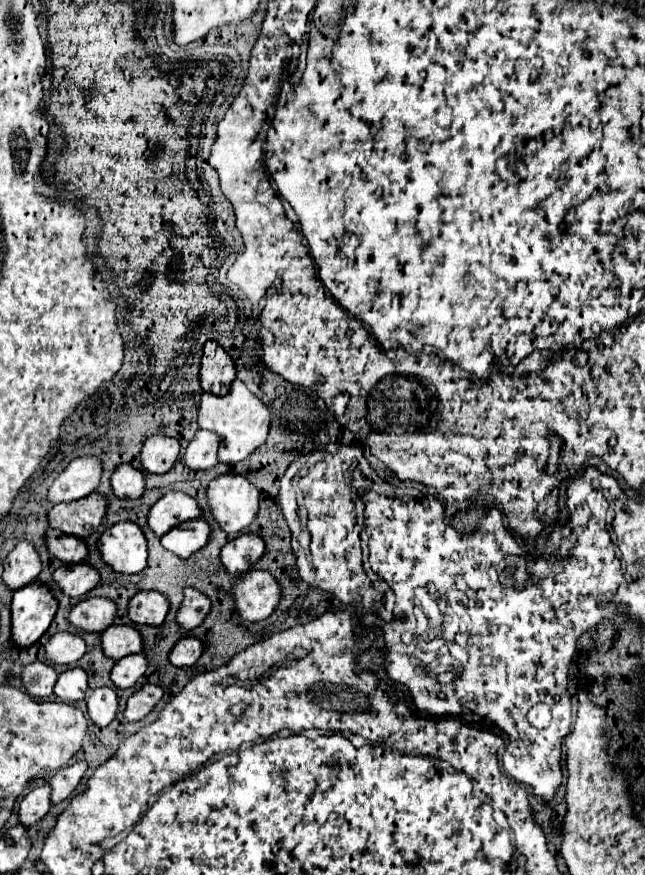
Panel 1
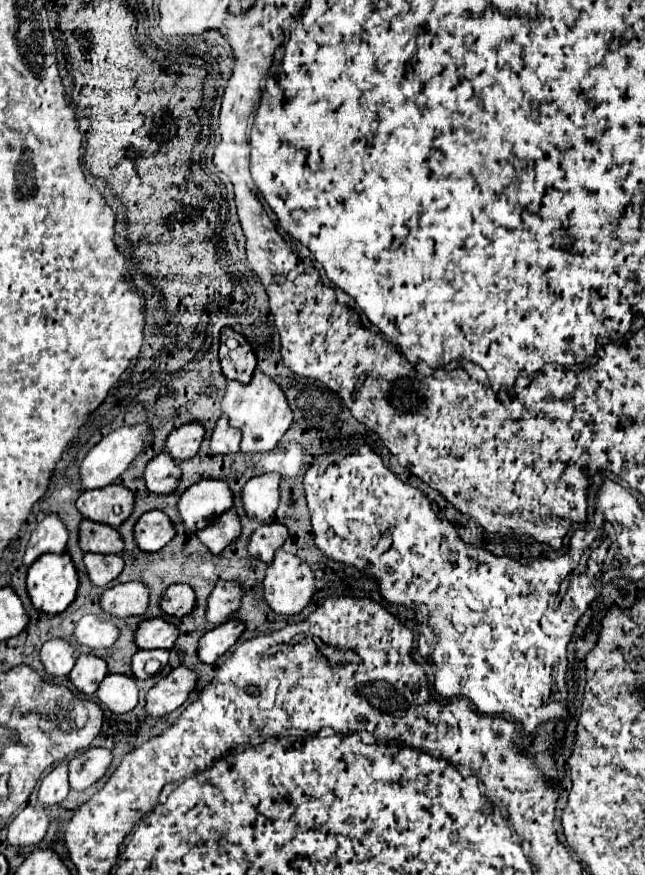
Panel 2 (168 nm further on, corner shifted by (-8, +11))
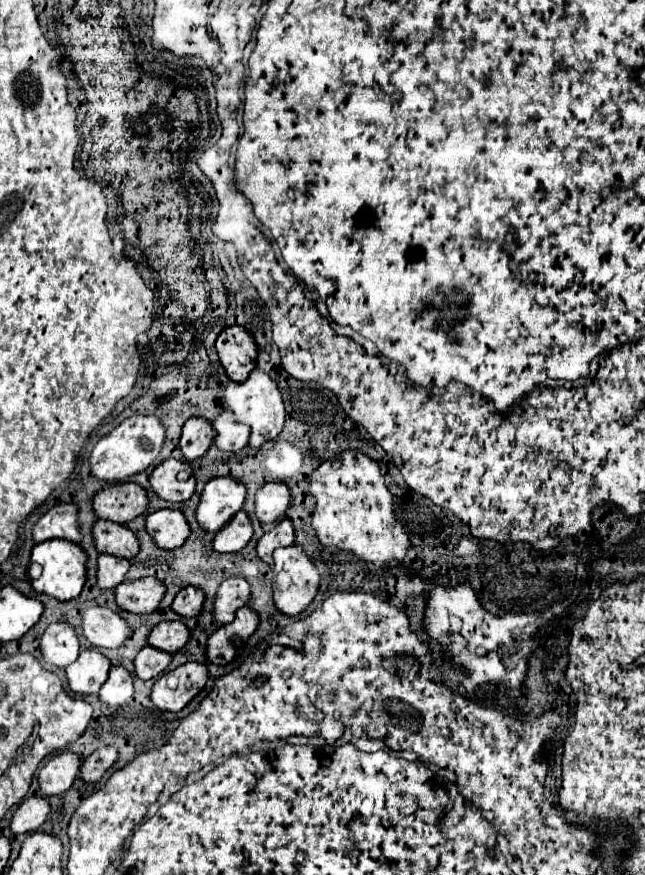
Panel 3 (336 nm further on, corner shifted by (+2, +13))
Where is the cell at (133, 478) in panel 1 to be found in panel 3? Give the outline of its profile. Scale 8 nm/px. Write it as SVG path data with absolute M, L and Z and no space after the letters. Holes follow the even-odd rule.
M169 458L161 462L149 476L153 490L169 502L185 502L195 492L195 476L187 462Z

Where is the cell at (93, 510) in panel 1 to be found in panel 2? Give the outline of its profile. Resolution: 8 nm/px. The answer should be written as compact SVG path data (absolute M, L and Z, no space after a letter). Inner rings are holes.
M123 484L85 490L75 500L75 508L93 522L117 528L133 510L133 494Z

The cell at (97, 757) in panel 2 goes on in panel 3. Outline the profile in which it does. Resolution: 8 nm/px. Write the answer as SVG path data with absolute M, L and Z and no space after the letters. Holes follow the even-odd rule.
M113 746L99 748L81 764L81 778L85 782L97 782L115 762L117 762L117 748Z

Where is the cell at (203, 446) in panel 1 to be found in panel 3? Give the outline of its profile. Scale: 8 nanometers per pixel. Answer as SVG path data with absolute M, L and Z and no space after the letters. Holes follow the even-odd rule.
M223 410L223 414L219 414L217 420L213 420L213 426L217 430L215 446L219 450L237 452L237 450L241 450L241 448L247 446L249 434L251 434L249 426L237 422L235 414L231 410Z

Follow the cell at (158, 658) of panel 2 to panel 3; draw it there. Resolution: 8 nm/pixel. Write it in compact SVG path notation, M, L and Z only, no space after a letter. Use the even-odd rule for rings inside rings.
M145 646L145 648L141 648L141 652L139 652L137 658L135 658L135 674L137 674L141 680L157 678L159 674L165 672L165 668L169 666L171 658L173 658L173 656L171 656L169 652L157 650L157 648L153 648L153 646Z

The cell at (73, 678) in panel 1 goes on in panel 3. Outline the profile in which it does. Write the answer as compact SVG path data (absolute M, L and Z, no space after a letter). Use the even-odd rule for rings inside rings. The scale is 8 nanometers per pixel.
M83 650L79 658L65 668L69 688L81 694L97 694L107 680L109 668L109 658L105 658L99 650Z

